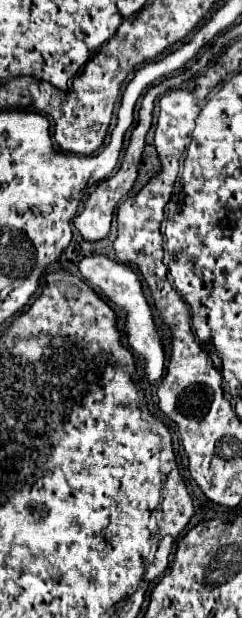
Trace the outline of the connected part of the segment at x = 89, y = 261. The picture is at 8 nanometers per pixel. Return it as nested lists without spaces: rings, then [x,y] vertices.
[[[90,255],[80,261],[80,275],[86,283],[98,287],[114,305],[122,305],[128,311],[128,323],[126,323],[128,343],[130,343],[132,351],[136,351],[144,359],[146,377],[150,381],[160,379],[164,375],[164,361],[166,361],[162,333],[160,333],[160,329],[156,329],[152,309],[142,291],[142,283],[138,279],[138,275],[134,273],[134,269],[130,267],[130,263],[120,263],[106,255]]]

